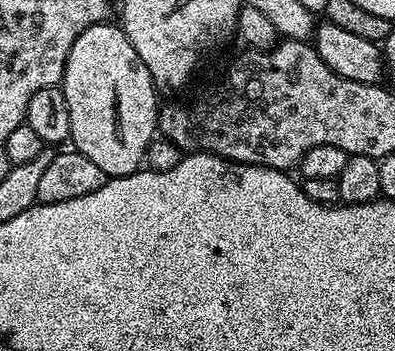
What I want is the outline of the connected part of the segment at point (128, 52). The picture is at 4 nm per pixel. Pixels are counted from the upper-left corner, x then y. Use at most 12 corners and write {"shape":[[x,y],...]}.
{"shape":[[122,25],[69,48],[70,145],[134,174],[161,102]]}

